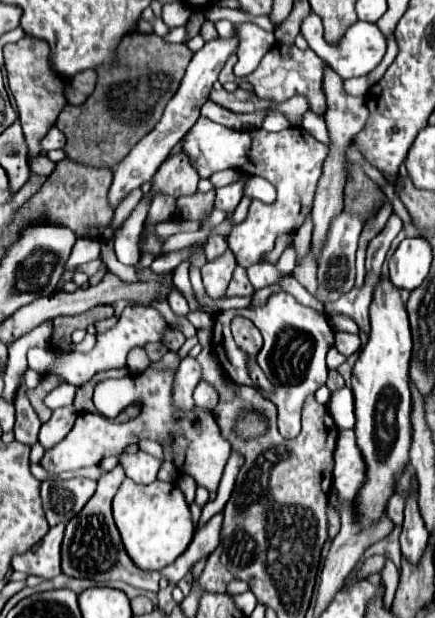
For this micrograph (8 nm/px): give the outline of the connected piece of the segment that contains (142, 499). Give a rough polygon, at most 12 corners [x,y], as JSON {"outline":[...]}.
{"outline":[[125,478],[113,498],[121,542],[141,570],[173,564],[193,538],[171,482]]}

